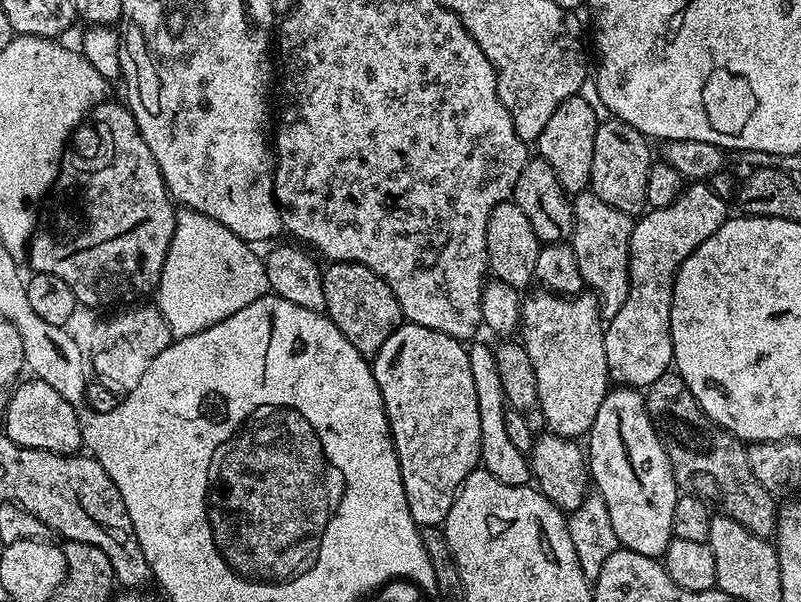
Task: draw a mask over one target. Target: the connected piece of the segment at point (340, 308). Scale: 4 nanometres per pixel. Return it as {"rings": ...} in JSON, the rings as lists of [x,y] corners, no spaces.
{"rings":[[[332,262],[323,269],[322,294],[326,294],[324,312],[342,330],[344,337],[365,358],[375,358],[382,342],[402,323],[400,303],[390,286],[374,270],[355,262]]]}

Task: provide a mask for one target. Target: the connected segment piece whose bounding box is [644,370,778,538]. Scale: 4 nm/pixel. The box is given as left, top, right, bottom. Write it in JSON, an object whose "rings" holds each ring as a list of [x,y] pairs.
{"rings":[[[672,370],[664,372],[662,378],[647,385],[644,405],[672,463],[677,489],[699,496],[709,505],[717,504],[723,515],[746,526],[750,534],[771,537],[778,504],[754,478],[747,447],[704,413],[682,377]]]}

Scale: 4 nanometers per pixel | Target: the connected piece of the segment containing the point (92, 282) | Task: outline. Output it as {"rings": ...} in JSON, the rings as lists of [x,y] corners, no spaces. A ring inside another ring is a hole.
{"rings":[[[120,104],[96,105],[73,132],[51,193],[52,221],[48,228],[35,229],[26,252],[33,273],[50,273],[62,278],[74,291],[77,303],[90,309],[99,307],[99,303],[112,304],[121,297],[151,295],[160,284],[162,266],[176,229],[177,209],[164,185],[158,162],[150,154],[150,146],[146,146],[146,138],[142,138],[131,108]]]}

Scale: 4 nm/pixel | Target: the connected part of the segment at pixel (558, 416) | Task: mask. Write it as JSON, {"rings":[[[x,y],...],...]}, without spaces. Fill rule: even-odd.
{"rings":[[[536,290],[533,296],[523,297],[519,327],[522,332],[524,328],[522,343],[533,363],[538,408],[548,419],[547,427],[557,436],[583,437],[592,428],[598,406],[602,406],[604,395],[610,390],[605,325],[595,295],[581,294],[569,298],[547,290]]]}

